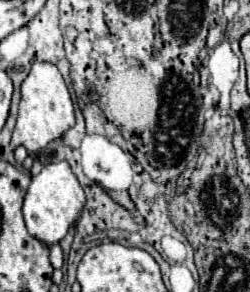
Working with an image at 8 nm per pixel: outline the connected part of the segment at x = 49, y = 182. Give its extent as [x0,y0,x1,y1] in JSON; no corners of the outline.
[23,162,85,246]

